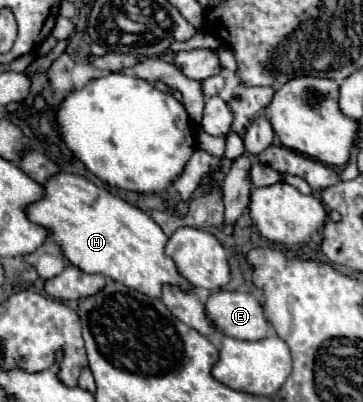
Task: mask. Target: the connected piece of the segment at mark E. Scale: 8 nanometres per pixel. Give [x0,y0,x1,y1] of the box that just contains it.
[205,291,269,341]

